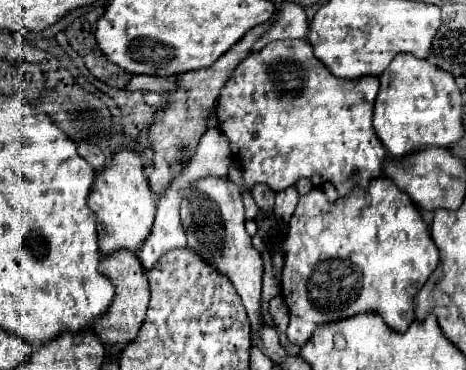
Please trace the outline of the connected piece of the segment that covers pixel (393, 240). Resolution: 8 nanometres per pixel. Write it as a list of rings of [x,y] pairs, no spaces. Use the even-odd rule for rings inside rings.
[[[376,177],[366,189],[354,187],[348,197],[328,201],[322,187],[310,189],[300,197],[298,207],[284,235],[276,239],[284,257],[282,297],[290,307],[286,337],[294,345],[304,345],[320,323],[338,321],[364,311],[376,311],[396,331],[404,331],[414,321],[414,297],[438,265],[438,249],[428,233],[412,199],[400,191],[392,179]]]

